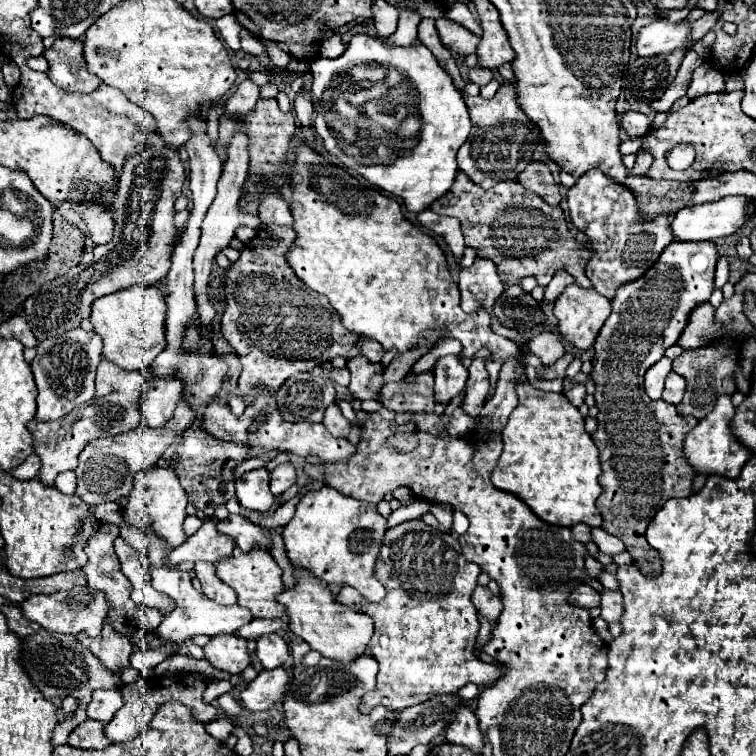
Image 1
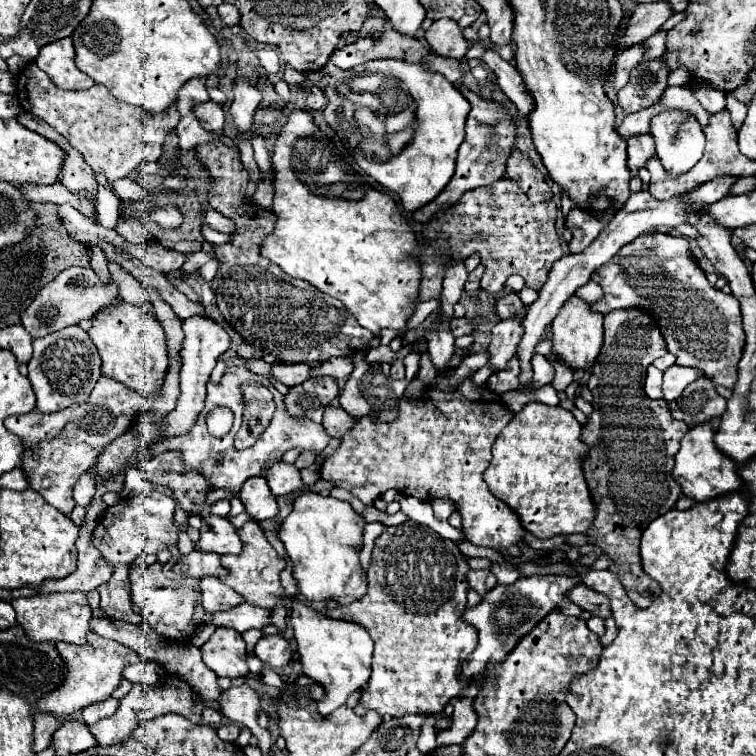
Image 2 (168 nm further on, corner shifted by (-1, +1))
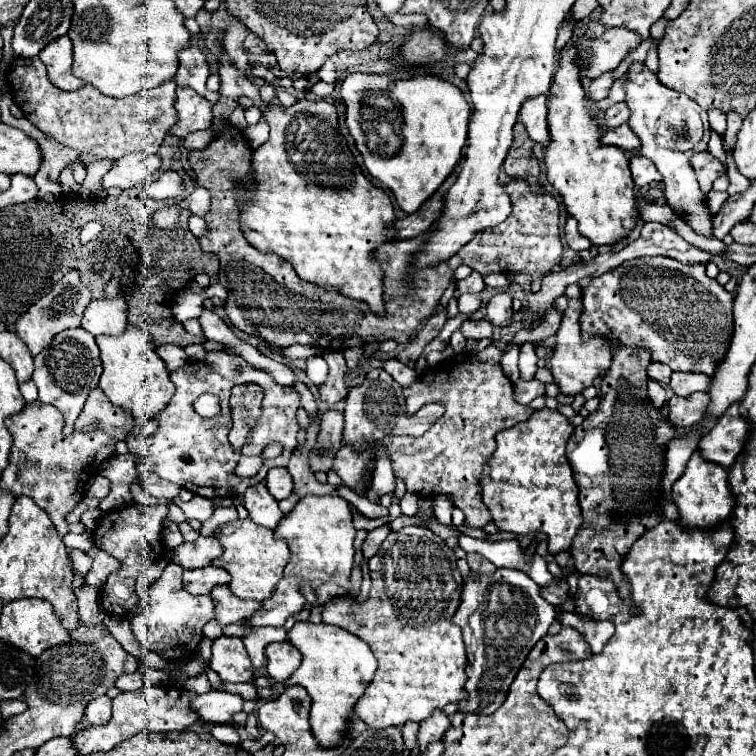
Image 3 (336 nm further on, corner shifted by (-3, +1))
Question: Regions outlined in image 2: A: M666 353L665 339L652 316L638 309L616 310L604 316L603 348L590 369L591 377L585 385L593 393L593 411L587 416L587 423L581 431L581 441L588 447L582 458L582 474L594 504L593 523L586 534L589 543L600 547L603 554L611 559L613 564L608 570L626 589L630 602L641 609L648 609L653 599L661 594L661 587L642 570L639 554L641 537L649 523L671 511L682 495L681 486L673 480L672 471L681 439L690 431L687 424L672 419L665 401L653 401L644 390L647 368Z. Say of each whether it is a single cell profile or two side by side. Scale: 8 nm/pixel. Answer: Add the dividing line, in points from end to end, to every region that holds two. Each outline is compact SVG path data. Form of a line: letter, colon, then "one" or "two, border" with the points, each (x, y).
A: one

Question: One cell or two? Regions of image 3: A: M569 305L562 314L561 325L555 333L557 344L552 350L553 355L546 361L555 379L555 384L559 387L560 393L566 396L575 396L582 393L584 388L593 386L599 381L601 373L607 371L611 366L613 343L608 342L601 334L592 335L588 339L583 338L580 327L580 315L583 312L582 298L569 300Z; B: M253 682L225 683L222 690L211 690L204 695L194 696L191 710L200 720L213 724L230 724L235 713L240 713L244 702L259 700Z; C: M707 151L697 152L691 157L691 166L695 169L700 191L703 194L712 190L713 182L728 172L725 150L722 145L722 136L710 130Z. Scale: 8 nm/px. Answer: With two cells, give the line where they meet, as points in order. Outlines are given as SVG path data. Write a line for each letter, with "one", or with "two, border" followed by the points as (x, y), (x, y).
A: one
B: two, border (222, 690), (236, 692), (244, 701)
C: two, border (707, 151), (717, 158), (727, 167)

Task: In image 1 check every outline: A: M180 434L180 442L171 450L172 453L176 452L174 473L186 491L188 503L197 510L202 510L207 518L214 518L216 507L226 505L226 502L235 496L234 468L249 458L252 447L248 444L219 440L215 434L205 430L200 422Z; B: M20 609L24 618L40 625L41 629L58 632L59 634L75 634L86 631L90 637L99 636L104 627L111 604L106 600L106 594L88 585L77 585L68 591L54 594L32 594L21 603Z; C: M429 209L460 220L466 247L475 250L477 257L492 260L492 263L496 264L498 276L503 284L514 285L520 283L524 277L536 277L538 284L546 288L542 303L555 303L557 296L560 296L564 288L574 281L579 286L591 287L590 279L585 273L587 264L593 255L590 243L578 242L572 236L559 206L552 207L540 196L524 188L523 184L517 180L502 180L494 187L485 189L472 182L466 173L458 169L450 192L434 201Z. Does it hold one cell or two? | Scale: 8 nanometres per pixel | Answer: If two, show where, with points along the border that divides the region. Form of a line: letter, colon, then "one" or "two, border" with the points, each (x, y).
A: one
B: one
C: two, border (574, 280), (566, 270), (560, 267), (551, 276), (546, 286)

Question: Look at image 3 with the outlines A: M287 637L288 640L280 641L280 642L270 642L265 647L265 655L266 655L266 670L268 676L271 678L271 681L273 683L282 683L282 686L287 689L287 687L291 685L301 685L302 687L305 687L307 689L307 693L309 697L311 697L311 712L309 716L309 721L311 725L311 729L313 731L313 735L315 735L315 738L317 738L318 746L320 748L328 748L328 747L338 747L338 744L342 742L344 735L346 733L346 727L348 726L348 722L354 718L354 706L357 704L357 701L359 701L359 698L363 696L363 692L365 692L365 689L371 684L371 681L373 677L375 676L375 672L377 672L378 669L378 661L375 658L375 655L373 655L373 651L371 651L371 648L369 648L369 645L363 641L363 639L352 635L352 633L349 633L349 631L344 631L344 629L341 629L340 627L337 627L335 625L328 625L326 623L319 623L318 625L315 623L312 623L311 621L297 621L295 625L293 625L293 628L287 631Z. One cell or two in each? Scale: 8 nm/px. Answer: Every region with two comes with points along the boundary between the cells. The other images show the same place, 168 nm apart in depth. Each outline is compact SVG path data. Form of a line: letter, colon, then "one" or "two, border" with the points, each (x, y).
A: two, border (287, 640), (296, 648), (301, 659), (299, 665), (282, 683)

